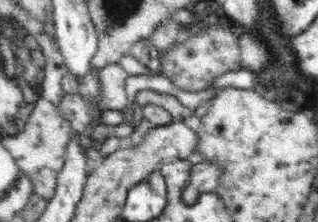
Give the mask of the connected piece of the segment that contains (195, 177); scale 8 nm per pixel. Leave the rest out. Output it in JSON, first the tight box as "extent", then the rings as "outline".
{"extent":[182,161,222,206],"outline":[[[202,161],[196,163],[190,168],[190,178],[188,184],[182,190],[182,199],[189,206],[196,203],[200,195],[204,192],[214,191],[218,184],[222,169],[220,165],[214,161]]]}

